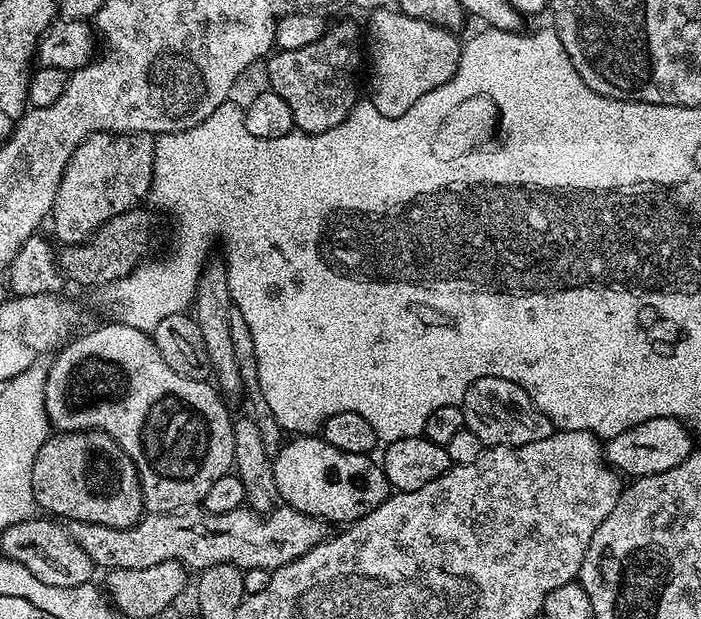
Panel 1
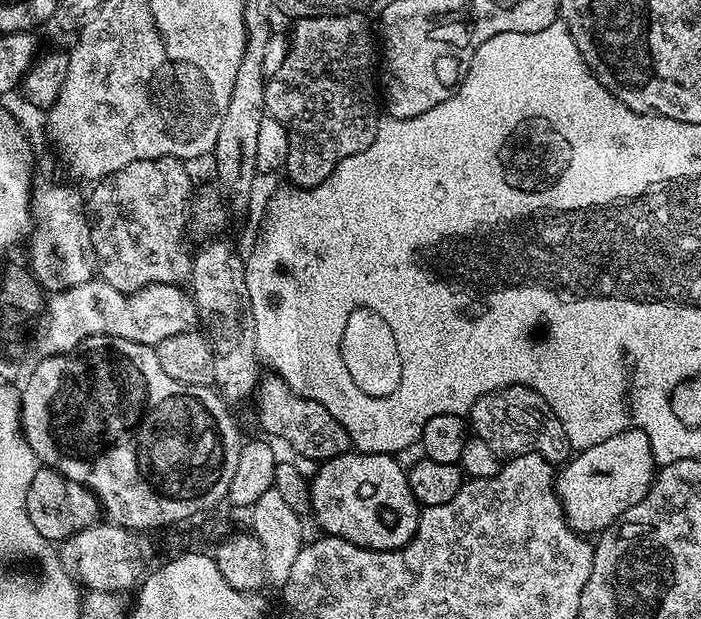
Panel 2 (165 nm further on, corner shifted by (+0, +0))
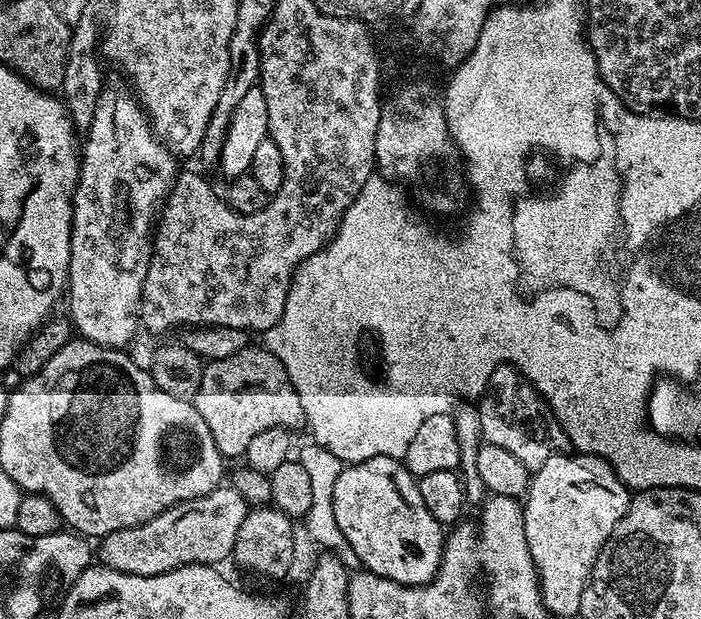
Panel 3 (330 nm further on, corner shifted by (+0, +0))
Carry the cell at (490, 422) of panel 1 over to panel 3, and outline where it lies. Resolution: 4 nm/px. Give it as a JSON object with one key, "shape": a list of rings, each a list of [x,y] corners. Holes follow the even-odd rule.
{"shape":[[[503,364],[498,366],[498,370],[494,370],[488,390],[479,401],[478,411],[483,439],[494,446],[502,446],[502,450],[510,450],[510,454],[514,454],[514,458],[518,458],[518,462],[522,462],[529,470],[540,468],[542,462],[546,462],[546,458],[569,451],[568,436],[556,420],[548,401],[511,364]]]}

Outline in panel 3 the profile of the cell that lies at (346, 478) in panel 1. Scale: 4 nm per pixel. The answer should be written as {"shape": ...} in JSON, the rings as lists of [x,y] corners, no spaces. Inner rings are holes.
{"shape":[[[379,456],[366,458],[366,462],[344,466],[334,487],[333,504],[338,527],[345,535],[346,542],[354,546],[354,554],[367,571],[399,584],[428,584],[436,577],[444,553],[446,532],[434,518],[434,514],[426,510],[417,477],[409,472],[403,460]]]}

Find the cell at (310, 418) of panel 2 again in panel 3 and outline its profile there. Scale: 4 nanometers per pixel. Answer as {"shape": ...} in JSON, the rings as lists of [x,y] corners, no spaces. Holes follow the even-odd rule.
{"shape":[[[249,346],[238,354],[230,354],[230,358],[207,361],[194,403],[198,414],[206,418],[206,426],[210,426],[210,434],[214,434],[214,442],[225,458],[243,457],[250,438],[262,434],[262,430],[296,430],[305,423],[302,402],[286,374],[284,362],[263,346]]]}

